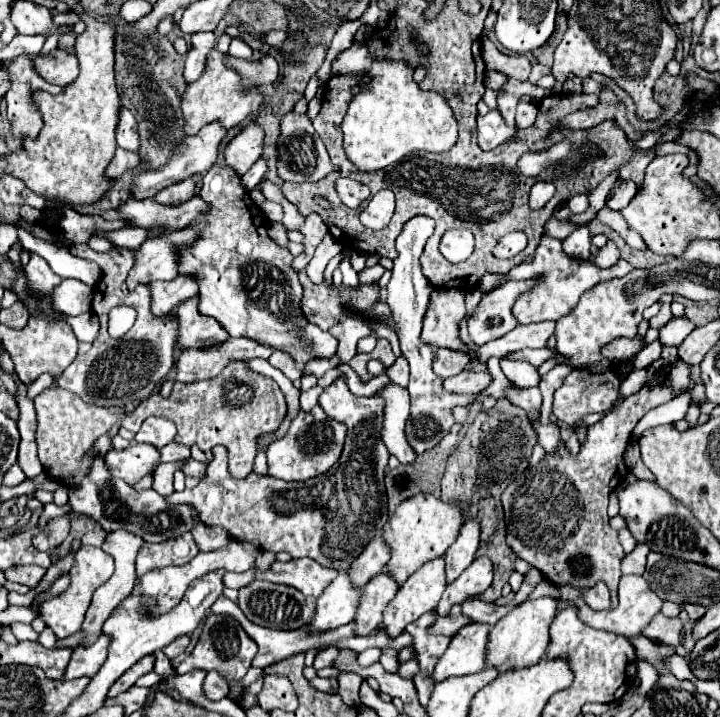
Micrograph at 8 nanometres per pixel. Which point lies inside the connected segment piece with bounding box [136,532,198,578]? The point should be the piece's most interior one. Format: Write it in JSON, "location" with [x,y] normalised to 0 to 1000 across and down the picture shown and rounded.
{"location":[213,775]}

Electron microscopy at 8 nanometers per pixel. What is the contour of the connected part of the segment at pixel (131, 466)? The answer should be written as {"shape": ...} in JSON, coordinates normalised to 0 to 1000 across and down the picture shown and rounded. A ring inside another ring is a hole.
{"shape":[[[186,619],[172,628],[153,625],[144,636],[144,644],[156,664],[186,678],[200,664],[214,661],[222,647],[222,628],[208,619]]]}

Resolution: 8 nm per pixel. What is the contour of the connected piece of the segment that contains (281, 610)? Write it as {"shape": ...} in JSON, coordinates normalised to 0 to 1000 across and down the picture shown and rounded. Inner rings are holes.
{"shape":[[[353,809],[344,817],[333,820],[331,845],[339,854],[339,859],[358,873],[383,876],[383,879],[411,879],[436,862],[439,834],[425,834],[411,820],[383,817],[369,809]]]}

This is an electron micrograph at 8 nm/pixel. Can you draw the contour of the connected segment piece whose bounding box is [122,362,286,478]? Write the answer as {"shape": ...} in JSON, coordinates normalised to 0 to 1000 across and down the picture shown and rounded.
{"shape":[[[319,505],[300,527],[253,536],[242,533],[236,555],[211,550],[197,558],[183,580],[169,586],[175,600],[192,603],[197,589],[208,580],[225,580],[244,591],[244,616],[256,622],[275,619],[283,630],[308,619],[317,625],[317,656],[325,667],[344,664],[353,650],[353,636],[358,630],[358,608],[367,603],[381,603],[397,580],[397,561],[389,538],[358,519],[342,513],[342,505]]]}

